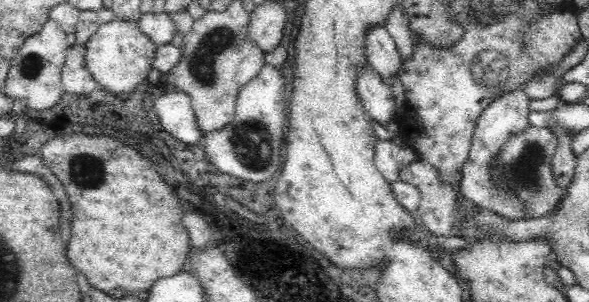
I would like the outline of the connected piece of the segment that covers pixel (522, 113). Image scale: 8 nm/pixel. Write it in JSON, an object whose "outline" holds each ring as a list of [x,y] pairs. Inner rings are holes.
{"outline":[[[522,90],[498,97],[488,107],[485,107],[471,139],[472,145],[470,146],[468,159],[461,169],[460,189],[464,197],[473,201],[482,209],[493,211],[507,220],[532,219],[525,207],[525,201],[521,201],[511,189],[505,189],[503,185],[499,185],[498,177],[493,177],[493,163],[502,149],[502,145],[509,140],[512,134],[525,132],[532,126],[529,120],[531,110],[528,103],[529,99]]]}

